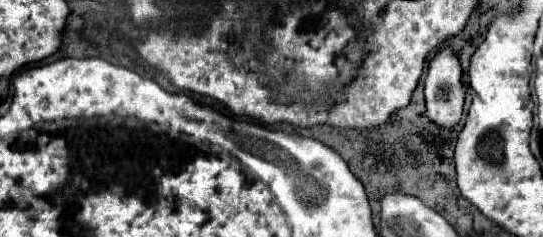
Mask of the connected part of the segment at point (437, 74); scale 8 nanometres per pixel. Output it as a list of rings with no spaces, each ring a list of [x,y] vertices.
[[[442,47],[430,61],[426,75],[428,117],[440,127],[450,129],[462,117],[466,87],[462,83],[460,55],[452,47]]]

